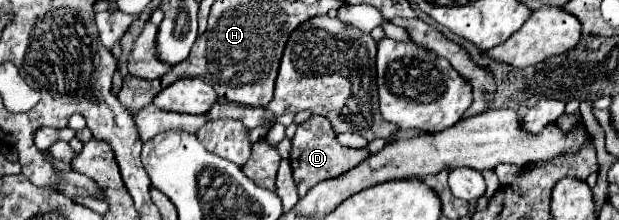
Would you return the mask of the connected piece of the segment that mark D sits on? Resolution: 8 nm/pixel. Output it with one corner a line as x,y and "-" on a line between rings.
312,115
306,123
300,123
296,129
296,135
292,139
292,153
290,153
290,165
294,171
294,181
298,187
298,195
304,197
306,191
310,187
314,187
320,181
326,179
334,179
350,169
354,169
356,165
360,165
364,159
370,157
368,149
350,149
350,147
342,147
332,133
330,121
322,115

